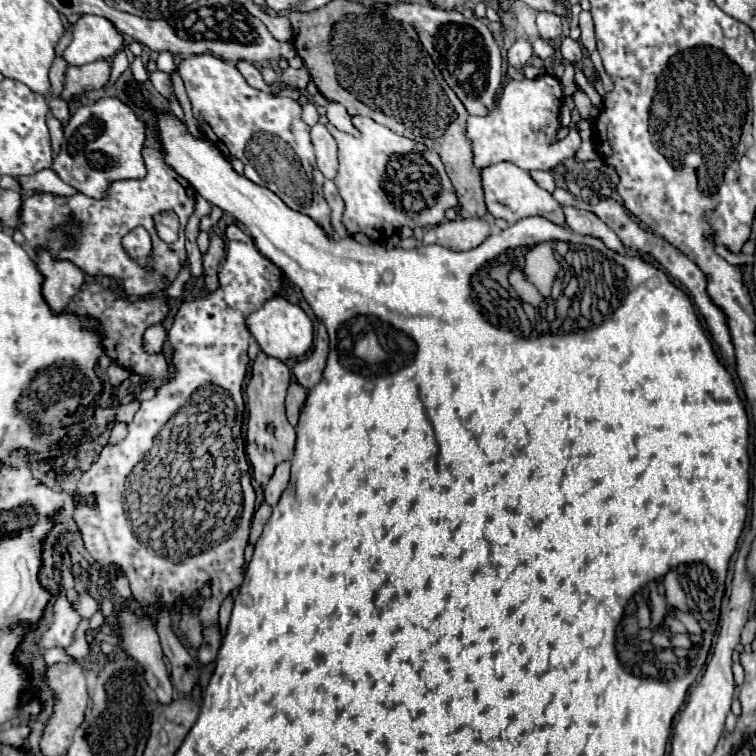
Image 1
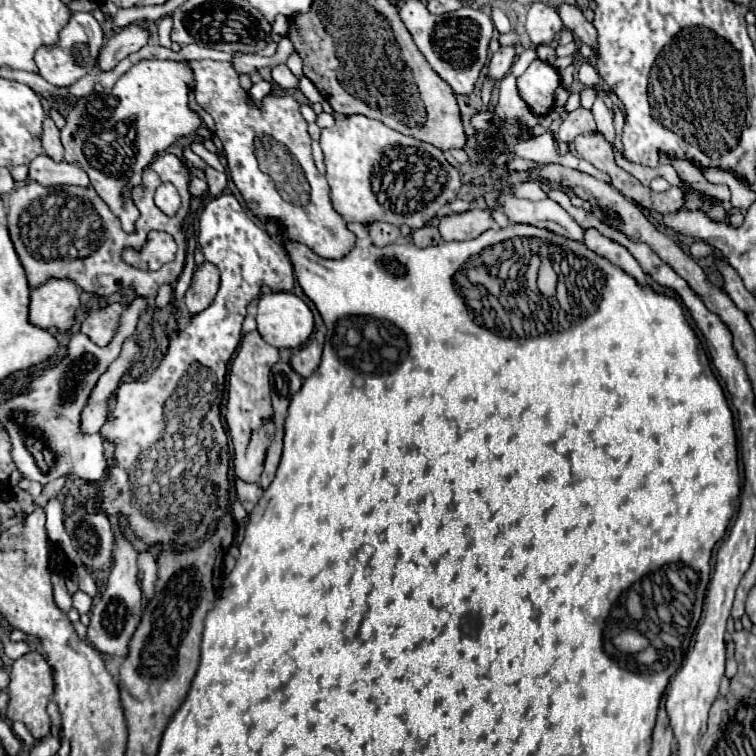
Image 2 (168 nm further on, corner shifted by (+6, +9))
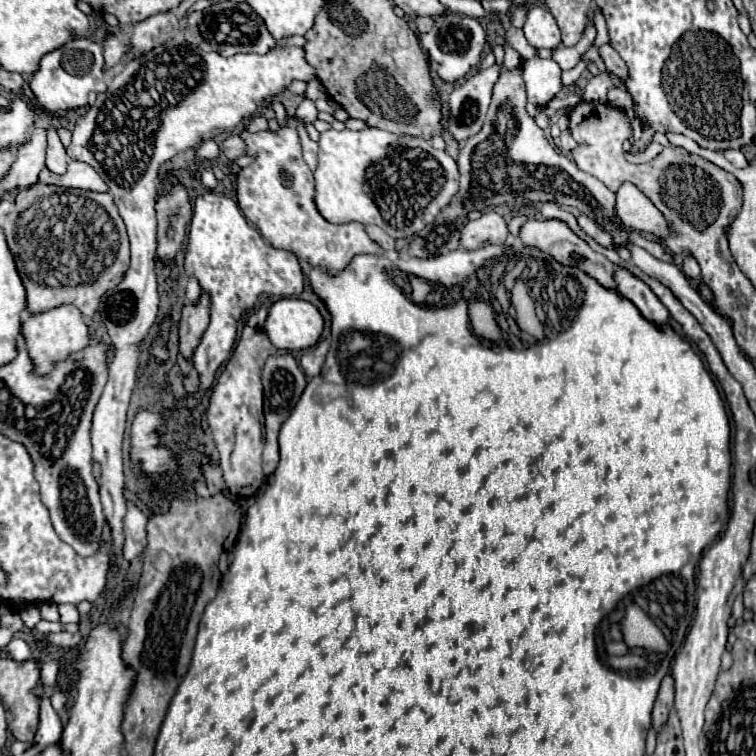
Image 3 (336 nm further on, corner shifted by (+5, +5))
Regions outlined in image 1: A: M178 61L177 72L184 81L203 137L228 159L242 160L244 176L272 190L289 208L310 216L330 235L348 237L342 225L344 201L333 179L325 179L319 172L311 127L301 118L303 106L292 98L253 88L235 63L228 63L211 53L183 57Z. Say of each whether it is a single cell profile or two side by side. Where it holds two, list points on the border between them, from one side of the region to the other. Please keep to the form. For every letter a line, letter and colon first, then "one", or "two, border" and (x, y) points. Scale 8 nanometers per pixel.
A: two, border (325, 179), (322, 182), (322, 194), (330, 211), (330, 226), (333, 234)

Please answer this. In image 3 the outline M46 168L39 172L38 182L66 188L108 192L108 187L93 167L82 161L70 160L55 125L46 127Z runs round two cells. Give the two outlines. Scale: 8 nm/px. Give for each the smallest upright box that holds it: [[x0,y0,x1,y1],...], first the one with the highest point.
[[46,125,68,175],[38,160,108,192]]

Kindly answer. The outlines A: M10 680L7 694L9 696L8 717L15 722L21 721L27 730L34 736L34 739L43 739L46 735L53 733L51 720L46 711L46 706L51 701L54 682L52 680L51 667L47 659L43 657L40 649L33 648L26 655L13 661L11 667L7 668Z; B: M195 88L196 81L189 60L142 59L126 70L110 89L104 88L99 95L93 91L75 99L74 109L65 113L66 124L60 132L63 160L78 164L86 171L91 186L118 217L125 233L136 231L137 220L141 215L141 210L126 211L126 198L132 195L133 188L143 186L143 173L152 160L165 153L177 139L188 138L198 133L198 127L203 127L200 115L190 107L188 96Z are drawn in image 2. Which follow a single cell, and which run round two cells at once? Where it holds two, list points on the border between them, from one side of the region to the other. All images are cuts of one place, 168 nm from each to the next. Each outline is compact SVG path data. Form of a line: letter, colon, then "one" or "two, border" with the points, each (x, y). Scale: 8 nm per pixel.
A: one
B: one

